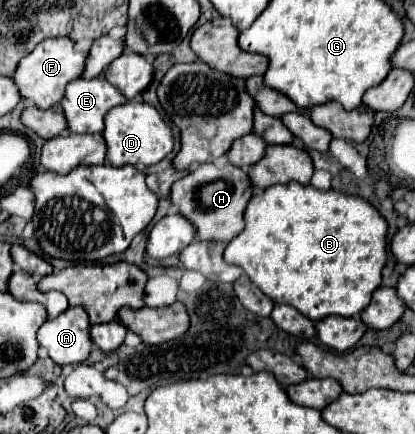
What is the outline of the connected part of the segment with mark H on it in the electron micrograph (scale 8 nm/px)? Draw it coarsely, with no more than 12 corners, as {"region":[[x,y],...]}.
{"region":[[199,165],[171,187],[197,241],[243,231],[253,187],[243,169]]}

